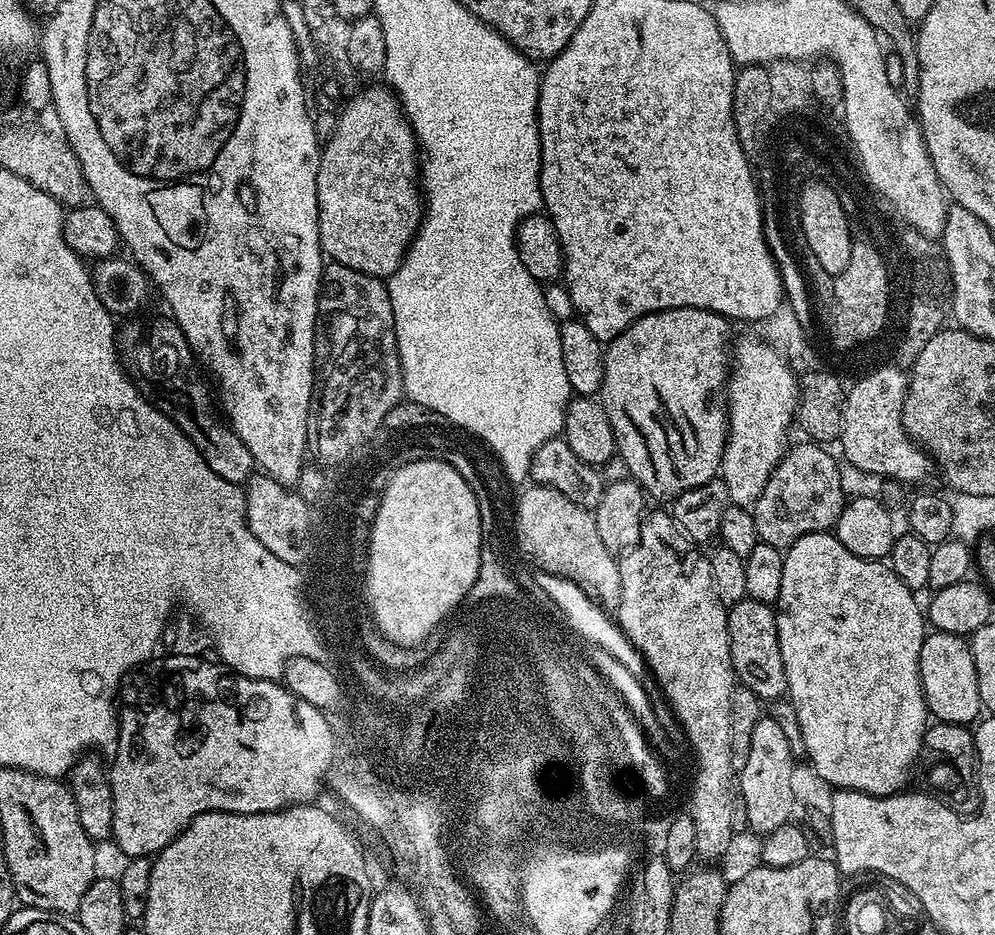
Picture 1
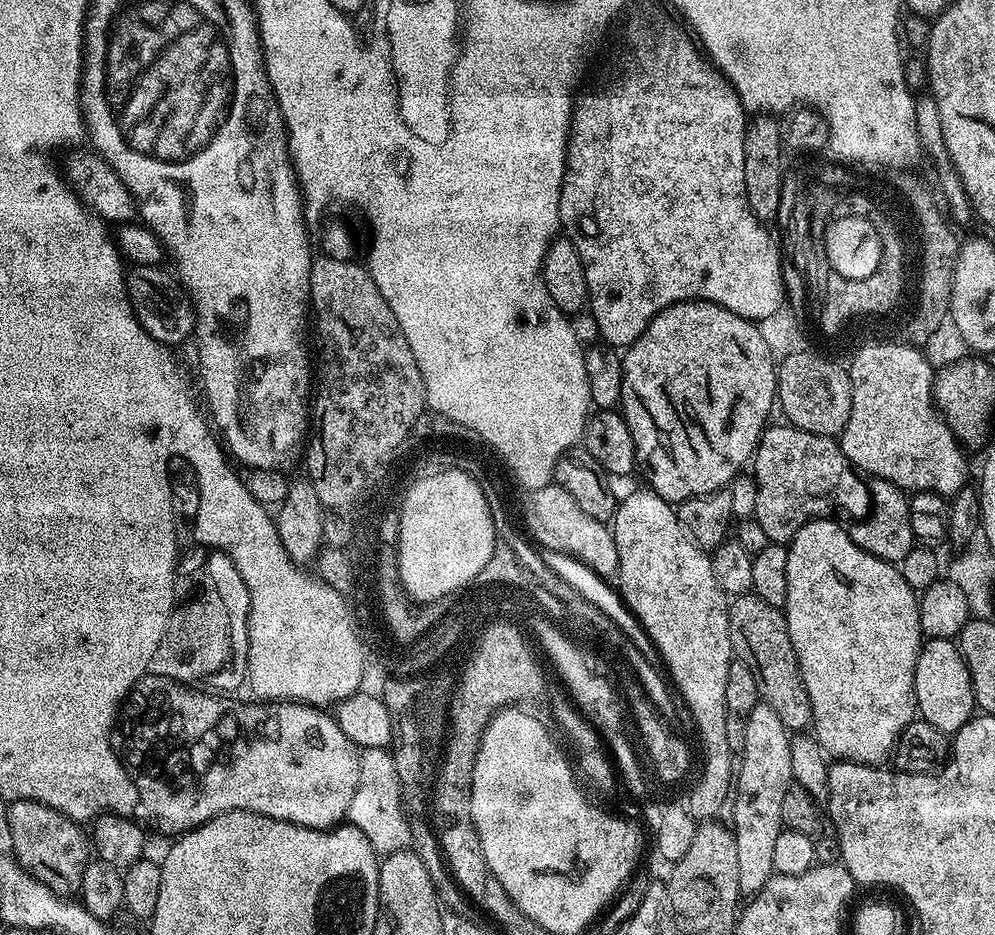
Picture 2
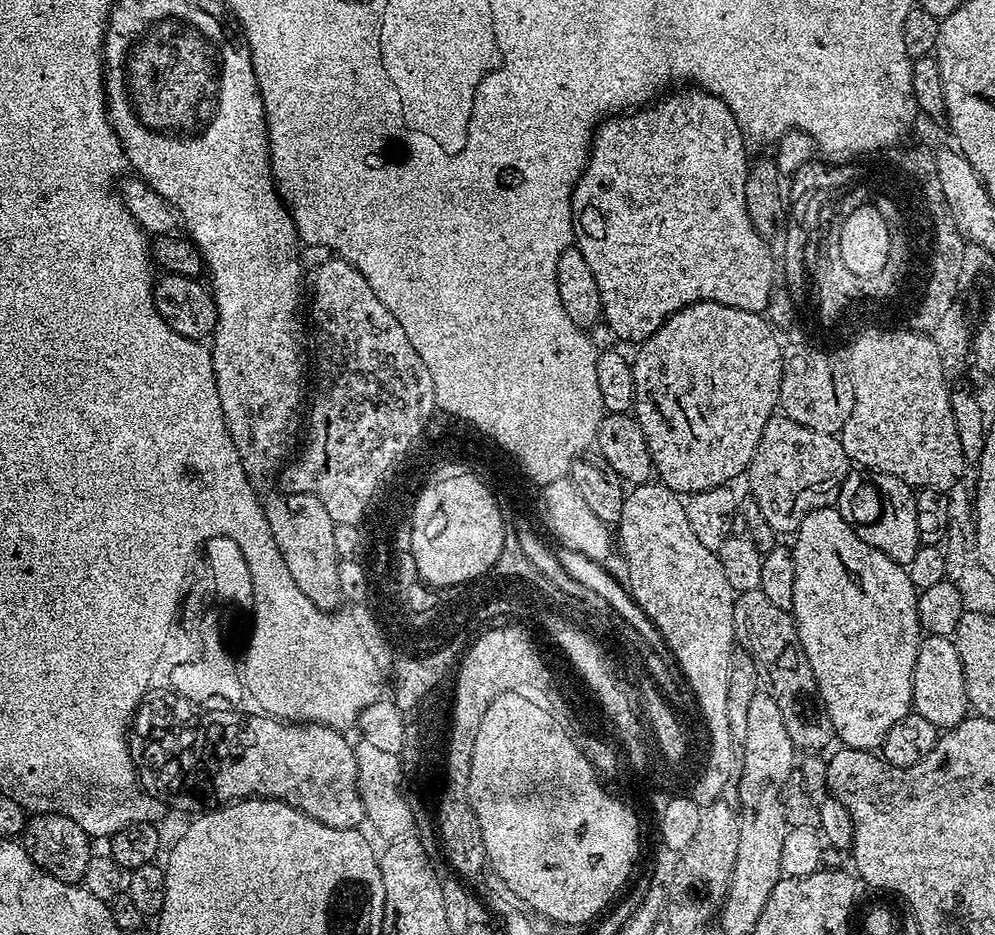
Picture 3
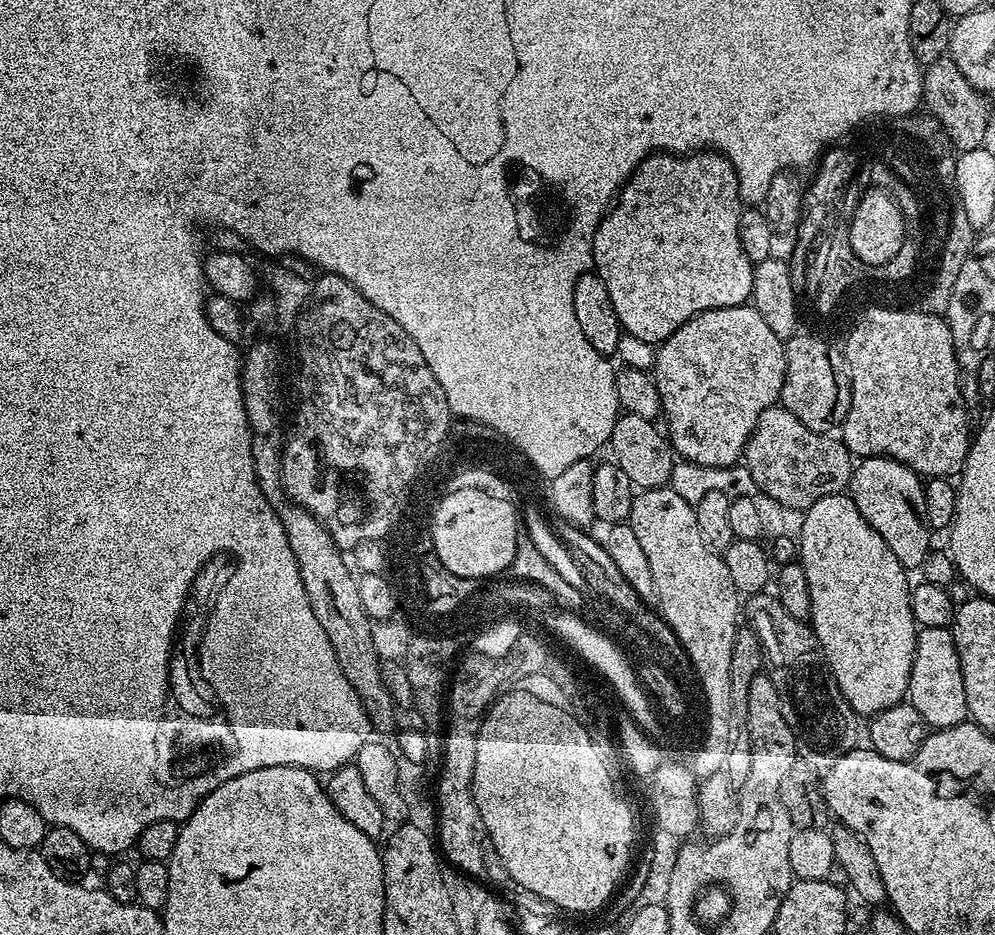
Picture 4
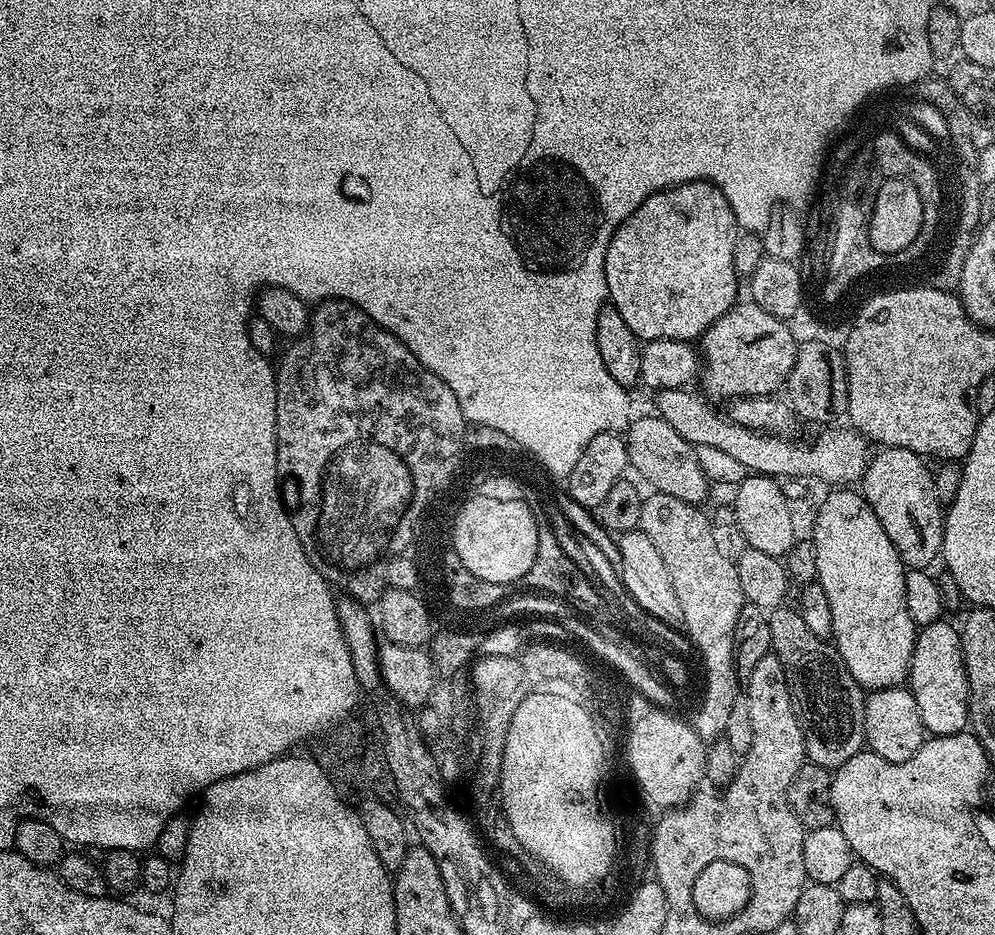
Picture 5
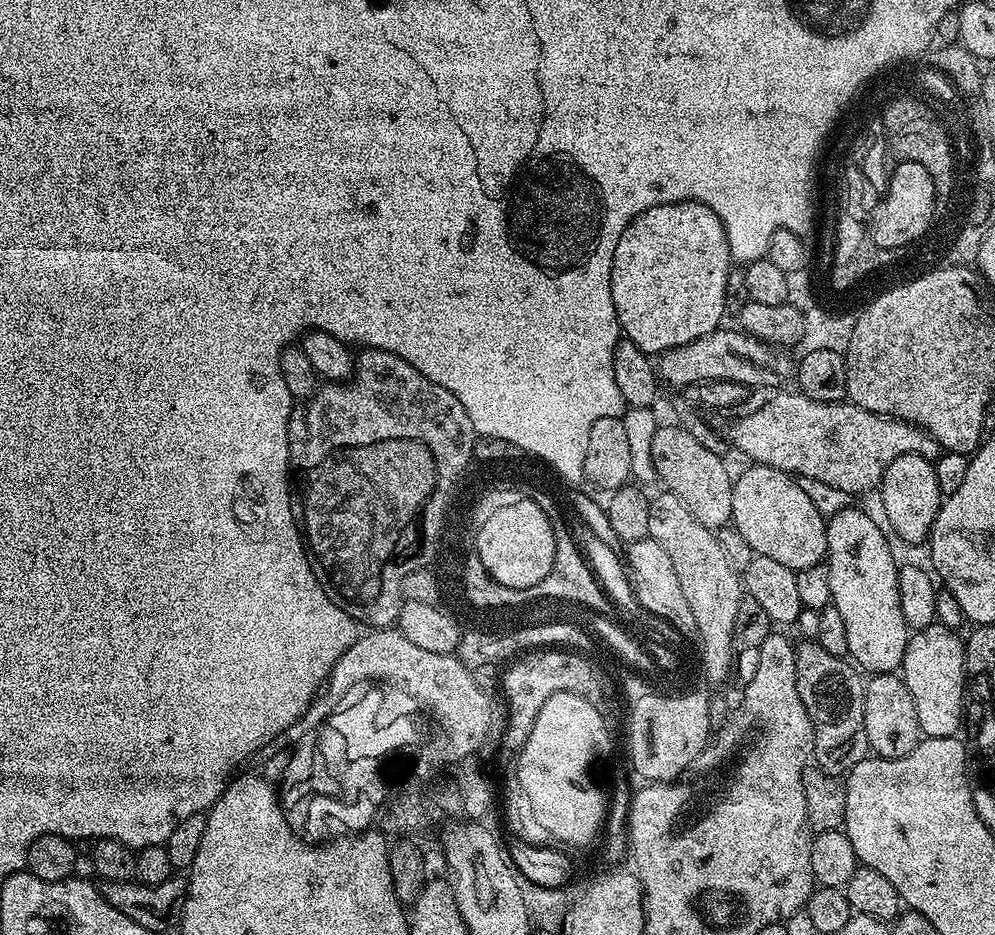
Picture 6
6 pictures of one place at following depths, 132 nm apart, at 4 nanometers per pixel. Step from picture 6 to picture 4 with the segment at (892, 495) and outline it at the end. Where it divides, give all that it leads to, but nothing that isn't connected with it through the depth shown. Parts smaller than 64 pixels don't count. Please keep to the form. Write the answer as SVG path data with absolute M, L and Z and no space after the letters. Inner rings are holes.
M865 456L853 467L847 487L862 518L882 534L882 542L890 546L894 558L898 558L906 570L923 569L924 559L930 551L930 529L924 513L924 485L925 481L917 472L894 458Z

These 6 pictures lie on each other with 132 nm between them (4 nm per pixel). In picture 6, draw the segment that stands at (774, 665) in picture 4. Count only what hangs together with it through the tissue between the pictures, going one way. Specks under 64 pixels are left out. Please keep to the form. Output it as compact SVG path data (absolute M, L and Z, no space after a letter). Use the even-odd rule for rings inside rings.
M812 638L805 644L796 644L796 677L798 698L802 698L802 706L806 706L806 714L810 714L814 726L815 767L831 776L843 777L870 752L864 725L865 677L845 657L822 650Z

